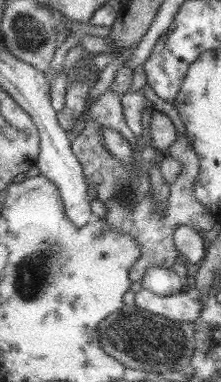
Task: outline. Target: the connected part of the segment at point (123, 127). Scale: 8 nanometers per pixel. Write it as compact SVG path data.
M109 88L90 107L88 115L91 117L90 119L100 123L102 127L110 127L123 134L125 139L129 141L131 150L137 150L137 136L127 127L120 97L121 93Z

